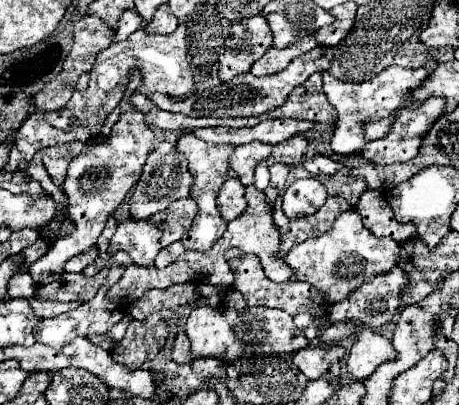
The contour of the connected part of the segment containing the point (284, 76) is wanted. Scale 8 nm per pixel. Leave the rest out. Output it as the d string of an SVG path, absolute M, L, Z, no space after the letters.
M315 46L313 50L297 56L295 60L289 62L289 66L273 76L253 76L251 72L247 74L239 74L233 82L229 84L221 84L197 94L191 94L183 100L171 100L169 96L149 96L153 100L153 104L157 104L157 108L161 110L169 110L169 112L179 112L179 114L187 114L193 118L199 116L213 116L213 118L251 118L251 116L261 116L265 112L271 112L279 106L285 104L287 96L293 92L293 88L301 86L311 74L315 72L325 72L331 62L333 62L333 50L331 46Z

